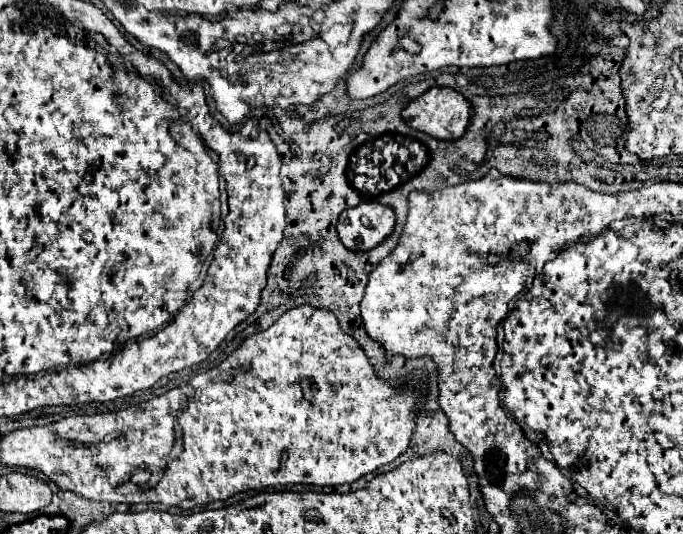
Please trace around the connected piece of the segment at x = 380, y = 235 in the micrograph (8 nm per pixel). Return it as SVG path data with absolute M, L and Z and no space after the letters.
M362 201L356 207L344 209L342 215L338 217L338 223L336 223L338 237L350 251L374 249L392 233L392 227L394 227L394 211L390 207L384 207L382 203L376 203L376 201Z

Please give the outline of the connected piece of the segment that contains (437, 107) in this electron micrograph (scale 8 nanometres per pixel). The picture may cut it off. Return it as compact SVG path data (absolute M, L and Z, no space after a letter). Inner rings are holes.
M432 87L428 93L422 93L420 97L412 99L402 111L402 119L406 121L406 125L422 133L428 133L434 139L446 139L446 141L464 135L464 129L470 123L470 115L472 115L470 103L458 91L444 87Z

